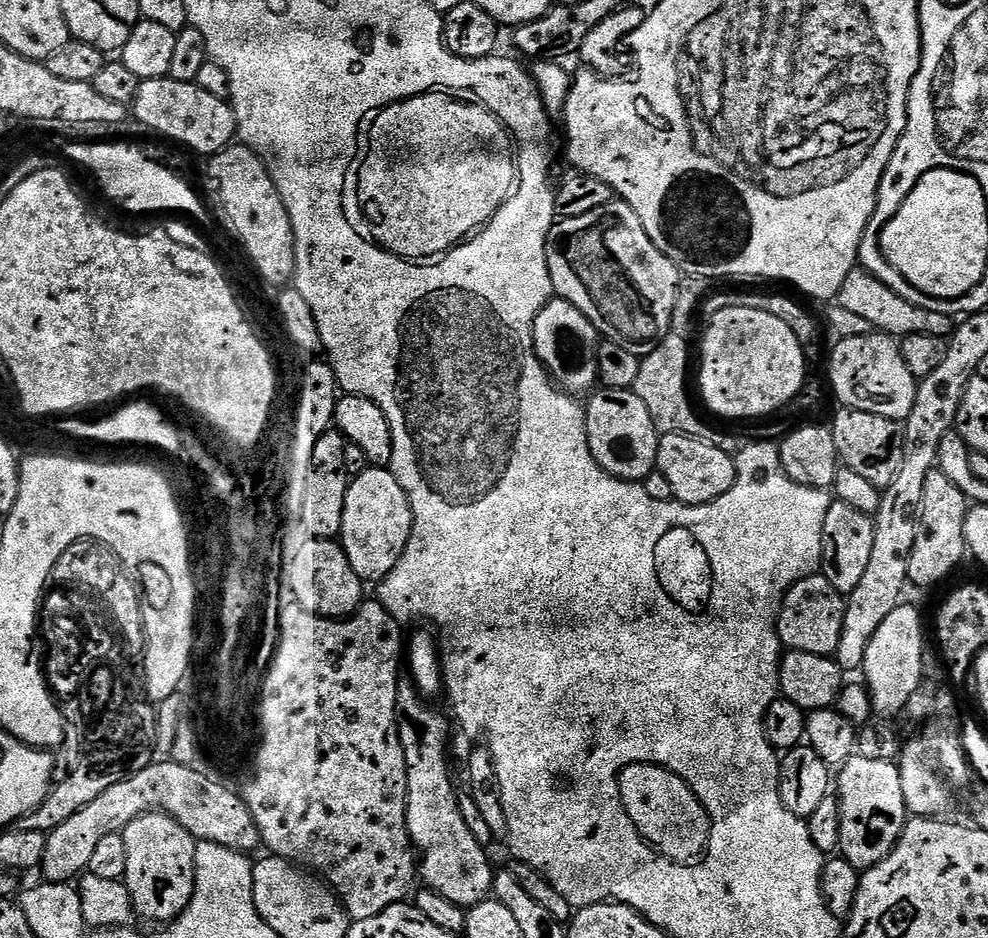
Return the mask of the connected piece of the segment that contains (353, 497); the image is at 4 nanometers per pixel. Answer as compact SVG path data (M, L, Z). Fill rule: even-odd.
M369 468L361 476L355 477L349 483L346 494L346 506L342 514L342 530L338 537L339 543L344 549L346 558L350 558L350 566L359 574L365 582L379 582L398 566L406 546L410 542L412 533L412 507L408 501L408 494L402 490L402 486L392 475L388 468Z

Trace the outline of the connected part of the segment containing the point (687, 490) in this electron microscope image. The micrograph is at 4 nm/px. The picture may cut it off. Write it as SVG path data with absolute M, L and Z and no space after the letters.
M666 432L661 435L656 467L659 472L666 474L666 479L670 481L673 497L681 504L689 506L709 504L722 498L722 494L726 494L730 486L734 486L738 471L733 453L722 450L719 443L699 440L687 436L685 432Z

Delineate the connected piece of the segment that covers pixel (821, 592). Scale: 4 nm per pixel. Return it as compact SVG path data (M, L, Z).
M824 575L807 576L789 590L776 613L776 632L780 643L789 652L805 652L835 657L838 642L842 642L846 598Z

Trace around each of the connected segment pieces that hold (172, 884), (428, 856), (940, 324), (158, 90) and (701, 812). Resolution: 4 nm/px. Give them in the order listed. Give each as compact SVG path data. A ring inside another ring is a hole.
M163 814L134 818L123 837L128 847L126 883L135 911L148 920L175 920L192 901L194 837L174 817Z
M401 679L396 696L396 715L408 767L408 833L420 855L418 872L425 880L424 884L467 910L489 899L494 867L456 801L456 788L448 769L448 720L420 696L423 696L421 689L411 679Z
M854 270L848 275L846 282L842 282L838 304L851 313L866 318L877 333L887 334L893 338L903 338L910 334L930 334L948 338L954 331L953 317L939 310L931 312L906 302L906 298L899 296L893 288L886 286L867 270Z
M168 76L141 83L134 105L134 120L135 116L137 122L145 124L150 131L168 140L177 140L201 152L205 158L211 158L229 147L238 136L236 115L227 99L208 93L196 82L178 82Z
M650 768L652 778L644 784L650 794L658 796L658 802L648 802L648 814L633 816L635 828L659 855L675 864L690 864L699 861L707 851L711 840L711 820L699 798L685 780L668 768Z

